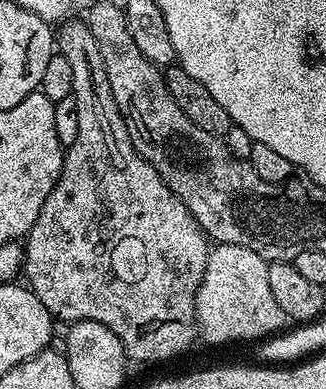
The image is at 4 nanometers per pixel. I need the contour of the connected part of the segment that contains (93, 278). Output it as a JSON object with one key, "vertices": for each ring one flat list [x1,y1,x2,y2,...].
{"vertices":[[68,18,58,28,57,51,58,54,65,57,66,61,69,61,69,66,73,71,71,95,74,96,76,101,77,137,66,148,63,168,59,174,57,185,51,190,49,197,45,197,45,205,41,205,41,213,37,217,37,221,25,236,22,274,27,275,26,286,30,287,32,293,37,297,37,301,41,301,41,305,45,305,47,312,58,322,59,319,63,322,63,325,89,321,90,319,101,322,120,339,128,360,140,359,143,363,159,363,162,359,171,359,174,355,181,354,194,339,197,339,195,298,205,273,209,240,204,235,203,230,196,225,189,209,176,197,173,189,169,189,169,185,158,175,157,169,153,169,153,165,149,165,149,161,145,161,137,153,127,123,123,120,121,109,113,97,113,89,109,89,109,73,105,73,105,61,101,61,101,49,97,45,97,37,93,37,93,33,82,18,75,18]]}

